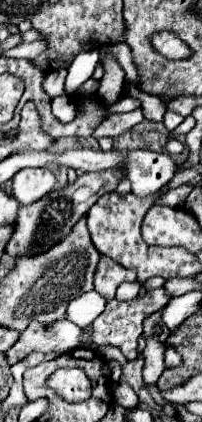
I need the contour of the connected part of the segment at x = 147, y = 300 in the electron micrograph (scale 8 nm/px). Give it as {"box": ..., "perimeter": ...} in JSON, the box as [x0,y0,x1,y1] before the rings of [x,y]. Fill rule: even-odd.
{"box":[91,289,169,361],"perimeter":[[[155,289],[155,291],[147,291],[143,297],[135,297],[133,301],[109,301],[105,311],[91,323],[91,341],[93,341],[93,347],[101,347],[101,345],[115,345],[121,349],[121,353],[127,357],[127,361],[133,361],[137,359],[137,337],[143,333],[143,321],[159,311],[161,307],[165,307],[169,303],[169,295],[165,293],[165,289]]]}

